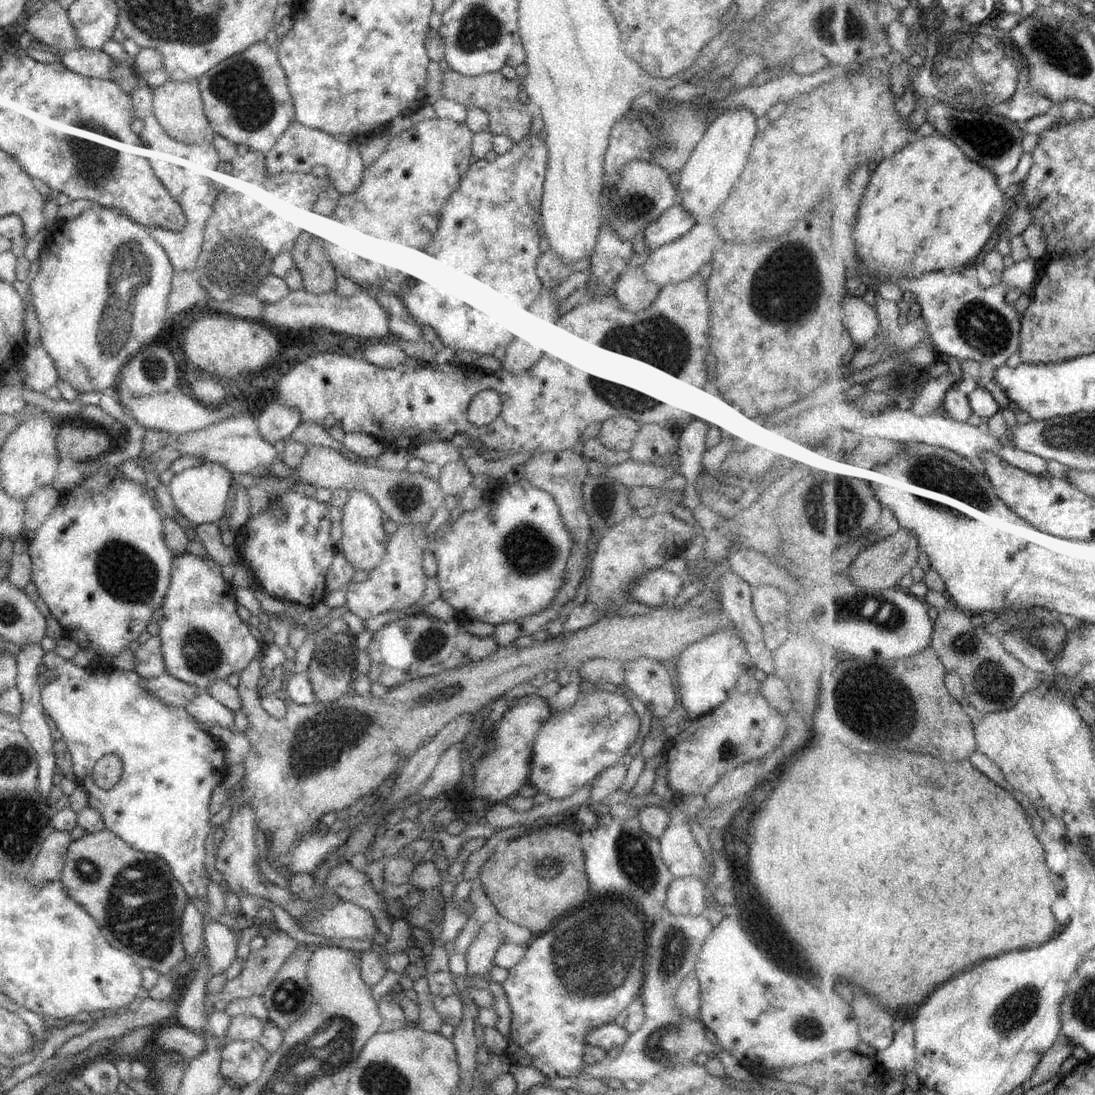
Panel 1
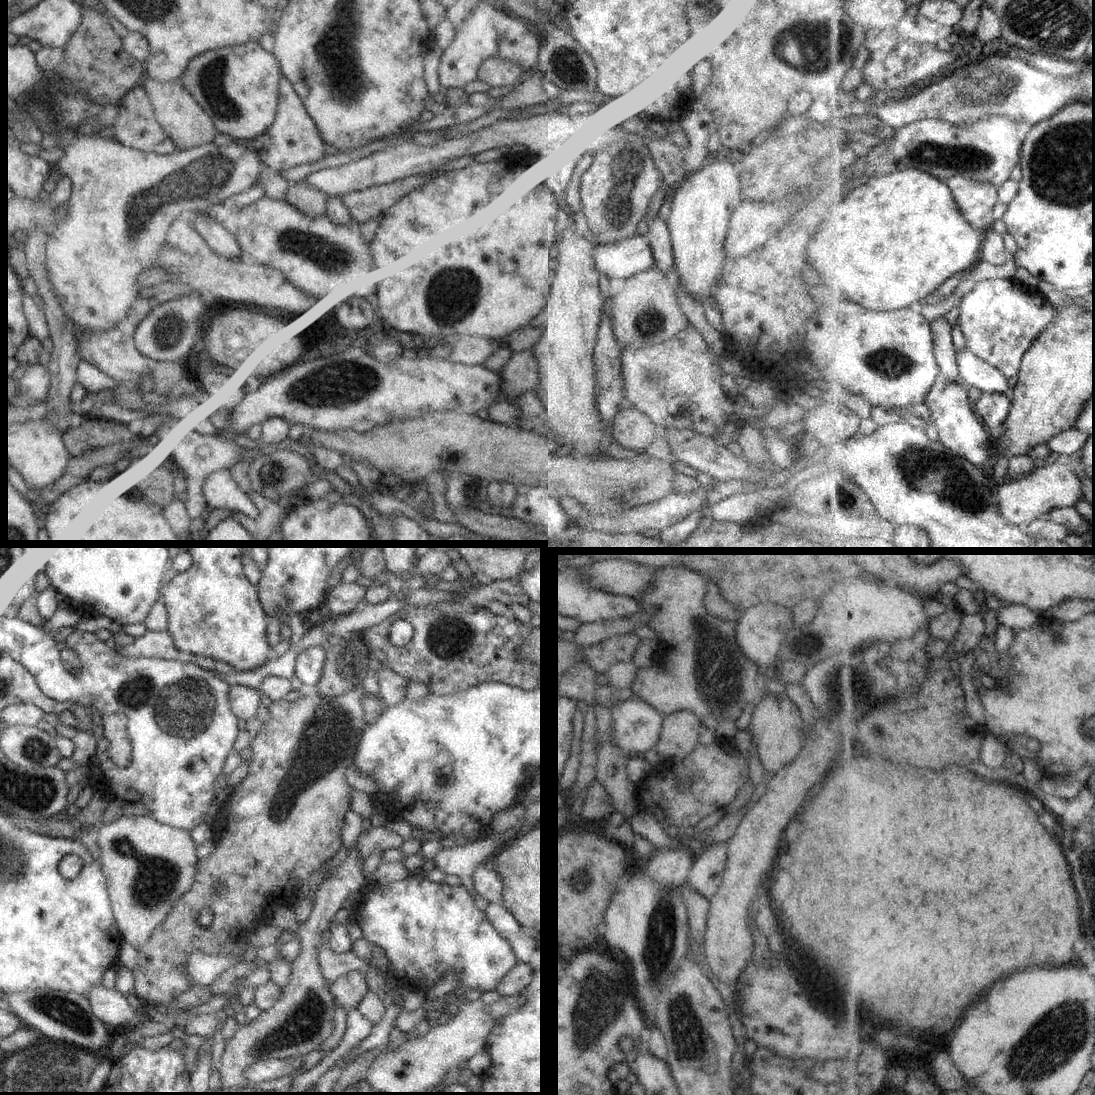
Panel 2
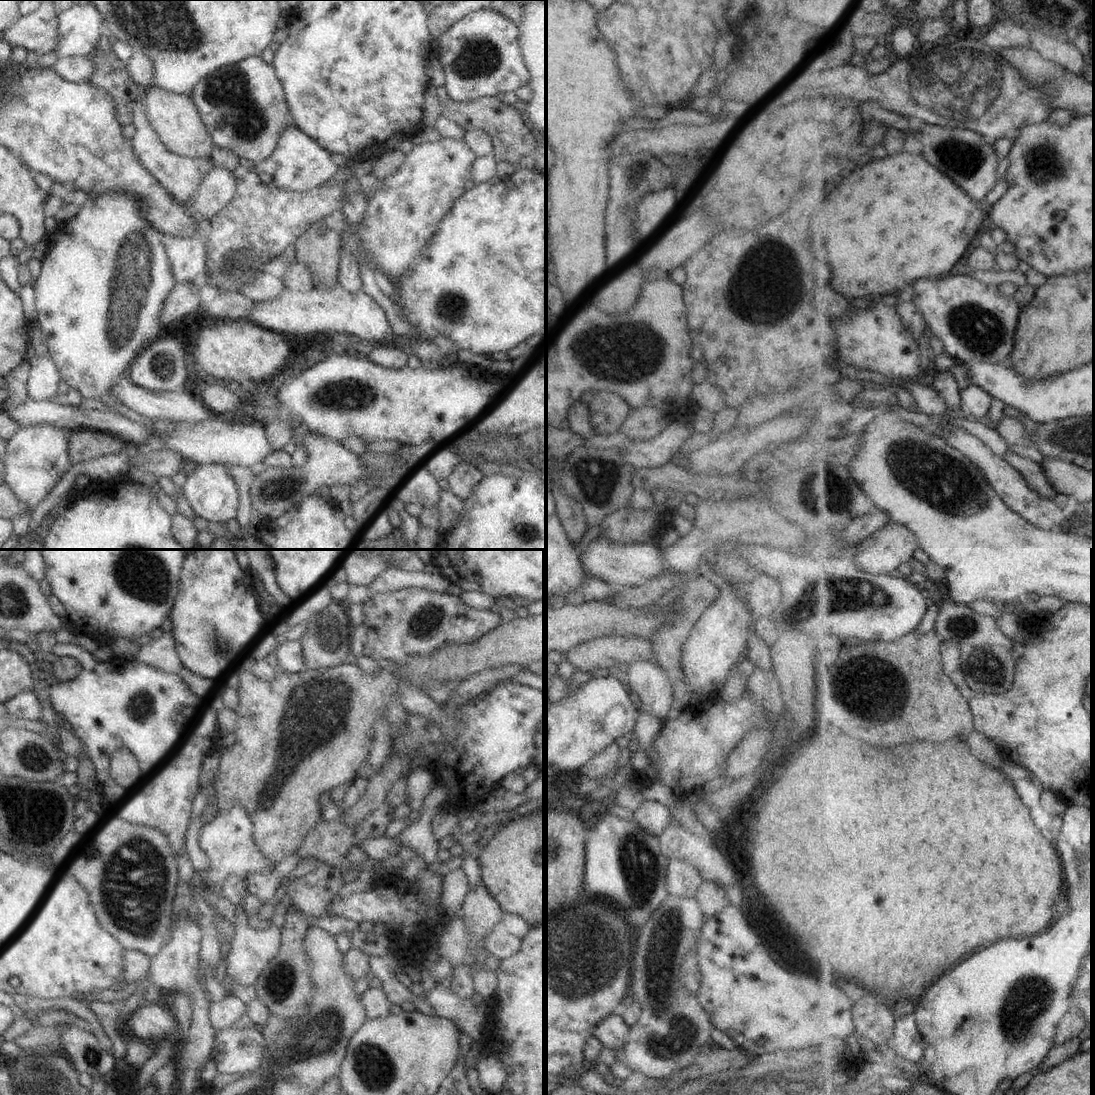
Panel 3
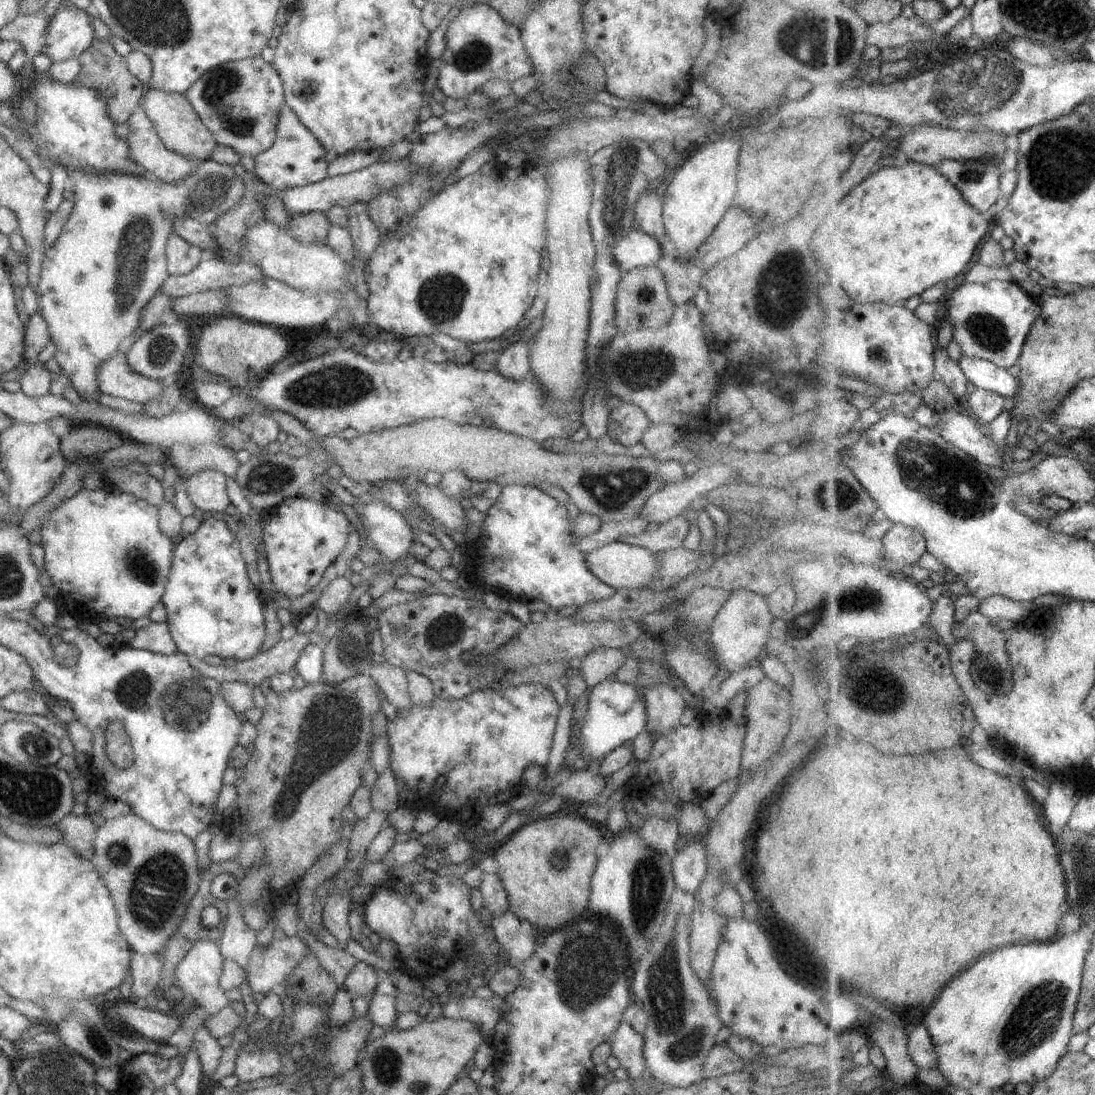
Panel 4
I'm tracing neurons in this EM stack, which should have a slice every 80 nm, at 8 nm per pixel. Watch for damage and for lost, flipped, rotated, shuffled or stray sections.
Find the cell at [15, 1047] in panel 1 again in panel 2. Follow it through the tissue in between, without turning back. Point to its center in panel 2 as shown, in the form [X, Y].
[0, 1023]

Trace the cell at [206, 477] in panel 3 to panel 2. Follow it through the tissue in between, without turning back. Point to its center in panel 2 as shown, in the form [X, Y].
[218, 490]

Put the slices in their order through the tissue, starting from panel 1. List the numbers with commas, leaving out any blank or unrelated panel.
1, 3, 4, 2

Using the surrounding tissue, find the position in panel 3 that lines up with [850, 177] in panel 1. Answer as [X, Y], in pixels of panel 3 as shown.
[829, 184]

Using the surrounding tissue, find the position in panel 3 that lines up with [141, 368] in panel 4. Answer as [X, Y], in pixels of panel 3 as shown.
[146, 376]

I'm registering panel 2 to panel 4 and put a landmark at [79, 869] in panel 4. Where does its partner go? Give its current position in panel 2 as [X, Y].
[72, 867]

